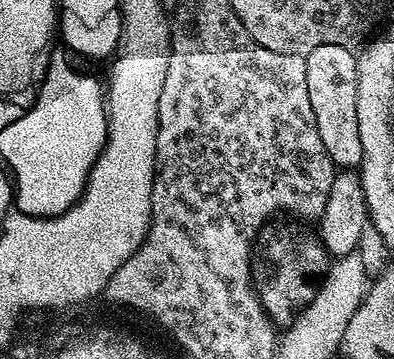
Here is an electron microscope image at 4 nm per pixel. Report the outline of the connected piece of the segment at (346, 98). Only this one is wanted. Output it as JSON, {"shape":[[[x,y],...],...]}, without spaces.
{"shape":[[[316,46],[316,50],[307,52],[308,98],[312,101],[312,114],[316,114],[316,130],[320,130],[320,142],[328,150],[328,158],[342,170],[354,170],[362,163],[360,146],[360,126],[356,126],[356,90],[358,89],[358,57],[344,46]]]}

